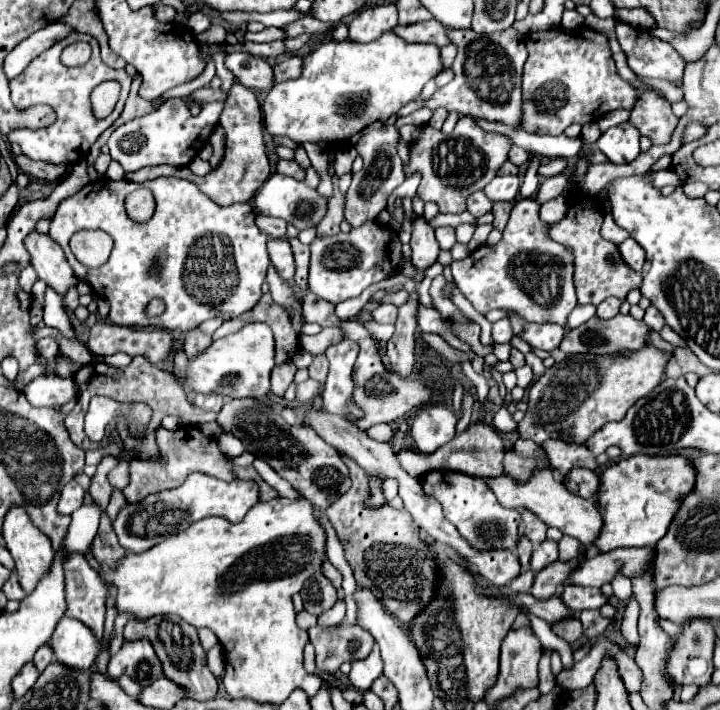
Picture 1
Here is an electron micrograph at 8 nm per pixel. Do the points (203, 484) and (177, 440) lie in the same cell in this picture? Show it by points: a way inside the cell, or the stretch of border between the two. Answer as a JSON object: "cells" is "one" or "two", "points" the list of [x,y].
{"cells":"two","points":[[128,502],[138,503],[150,494],[177,488],[185,482],[185,479],[191,473],[206,473],[211,475],[211,477],[228,482],[238,478]]}

